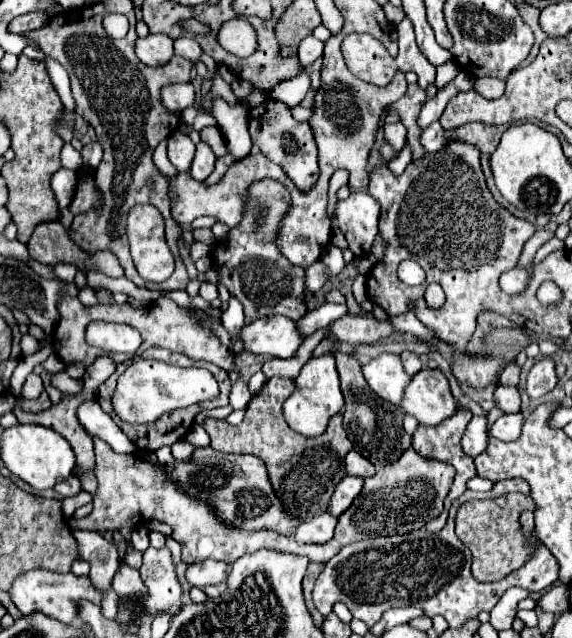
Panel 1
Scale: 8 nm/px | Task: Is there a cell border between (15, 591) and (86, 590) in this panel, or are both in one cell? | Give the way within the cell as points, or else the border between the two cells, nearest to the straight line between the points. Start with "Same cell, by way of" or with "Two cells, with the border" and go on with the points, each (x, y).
Same cell, by way of (50, 591)

